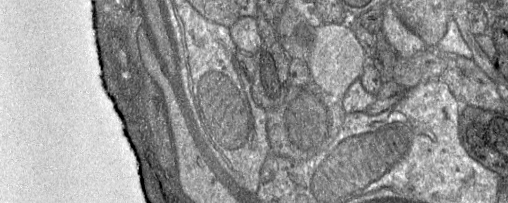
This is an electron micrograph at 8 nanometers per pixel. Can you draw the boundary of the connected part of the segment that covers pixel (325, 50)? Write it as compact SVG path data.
M349 22L321 24L314 30L314 41L308 67L310 81L324 92L341 101L350 85L359 80L366 63L366 53L354 34Z

